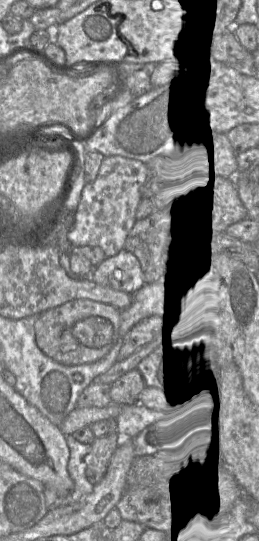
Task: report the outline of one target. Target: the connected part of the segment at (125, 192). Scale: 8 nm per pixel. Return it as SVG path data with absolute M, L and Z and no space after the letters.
M123 156L103 159L97 178L86 183L74 214L74 224L68 239L74 247L99 246L107 257L117 255L125 247L126 238L136 222L136 210L141 201L140 187L148 176L145 163Z

